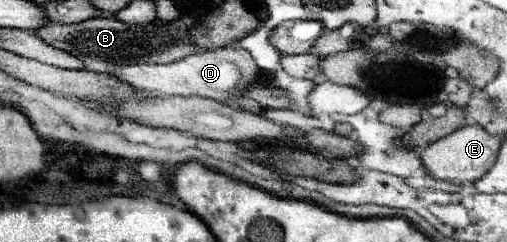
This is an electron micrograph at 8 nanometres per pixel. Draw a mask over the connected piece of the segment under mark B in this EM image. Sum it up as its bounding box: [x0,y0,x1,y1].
[37,16,199,66]

